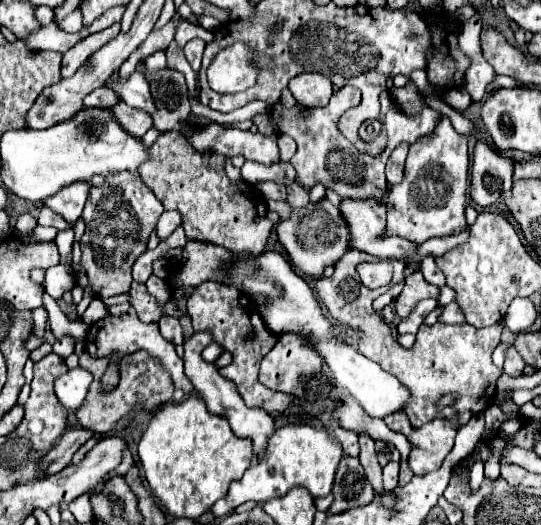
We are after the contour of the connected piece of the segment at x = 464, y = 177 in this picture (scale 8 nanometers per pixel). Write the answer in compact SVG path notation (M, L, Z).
M442 116L432 134L422 136L410 146L406 160L406 176L400 186L388 192L388 236L416 240L418 244L438 238L460 234L466 228L466 188L468 188L468 140L460 136L450 118Z

